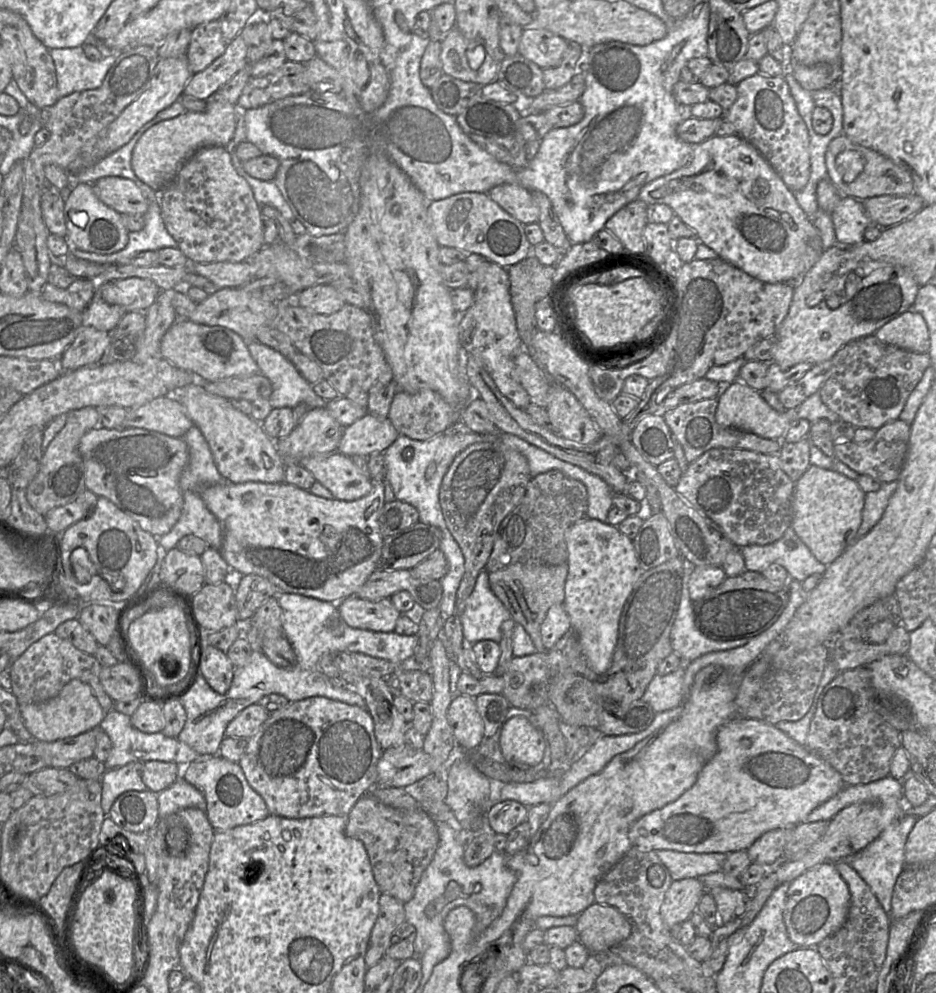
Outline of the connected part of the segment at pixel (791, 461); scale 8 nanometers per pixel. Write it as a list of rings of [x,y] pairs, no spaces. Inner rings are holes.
[[[803,438],[796,443],[781,441],[778,456],[781,469],[793,482],[797,482],[810,467],[810,442],[808,438]]]

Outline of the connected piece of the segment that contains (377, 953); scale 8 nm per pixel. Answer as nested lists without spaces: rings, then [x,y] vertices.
[[[381,893],[378,916],[371,930],[365,954],[367,968],[375,965],[385,955],[391,934],[404,921],[403,903],[393,896]]]

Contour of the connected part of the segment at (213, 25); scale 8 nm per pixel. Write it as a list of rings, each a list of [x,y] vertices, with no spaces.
[[[219,19],[202,23],[192,29],[190,43],[186,51],[192,74],[206,69],[225,52],[227,44],[228,42],[222,35]]]

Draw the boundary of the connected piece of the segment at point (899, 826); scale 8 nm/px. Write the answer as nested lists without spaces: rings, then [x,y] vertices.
[[[905,815],[895,819],[873,842],[851,857],[849,865],[867,883],[888,916],[891,914],[892,894],[896,880],[905,867],[906,841],[919,818],[914,815]]]

